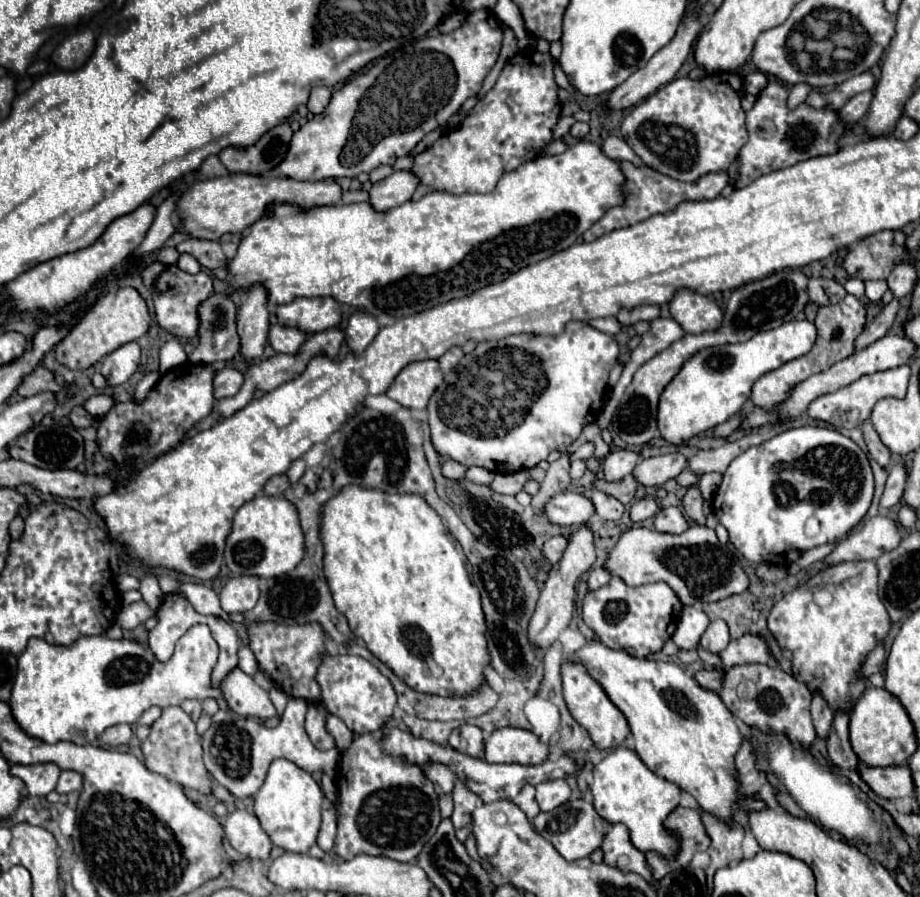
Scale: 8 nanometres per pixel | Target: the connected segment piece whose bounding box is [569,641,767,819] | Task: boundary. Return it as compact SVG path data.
M601 641L587 643L583 649L571 653L569 659L581 661L627 717L641 761L655 775L691 793L703 811L719 815L719 819L735 819L739 811L751 813L767 807L757 795L743 799L743 803L735 803L735 799L739 799L735 755L743 743L743 733L717 693L699 687L697 681L685 675L675 663L637 659L625 651L609 649Z

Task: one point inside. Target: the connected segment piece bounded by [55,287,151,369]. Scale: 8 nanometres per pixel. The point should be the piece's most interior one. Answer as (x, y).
(120, 316)

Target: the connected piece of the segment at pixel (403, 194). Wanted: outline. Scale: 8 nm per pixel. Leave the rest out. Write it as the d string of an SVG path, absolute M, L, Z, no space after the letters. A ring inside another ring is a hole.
M393 171L387 179L371 187L371 205L377 211L399 207L409 201L419 185L419 177L413 171Z

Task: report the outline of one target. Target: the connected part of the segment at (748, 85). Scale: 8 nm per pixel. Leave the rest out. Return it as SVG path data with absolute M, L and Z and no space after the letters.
M749 73L749 75L743 75L743 87L745 87L745 91L747 93L751 93L751 95L759 95L759 91L767 85L767 77L763 75L763 73Z

